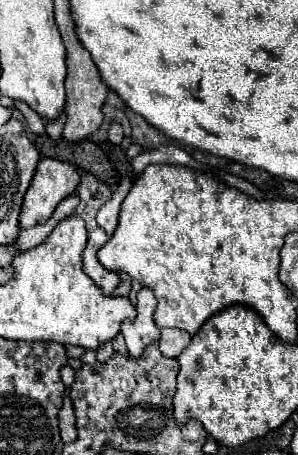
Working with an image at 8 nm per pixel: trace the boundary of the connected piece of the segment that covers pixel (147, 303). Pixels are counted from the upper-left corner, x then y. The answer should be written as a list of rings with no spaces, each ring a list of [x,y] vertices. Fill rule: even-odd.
[[[142,287],[138,293],[136,311],[138,311],[136,319],[124,323],[124,331],[122,331],[122,335],[126,339],[128,353],[132,359],[138,359],[142,355],[142,351],[146,349],[146,345],[160,339],[160,329],[154,323],[156,297],[146,287]]]

